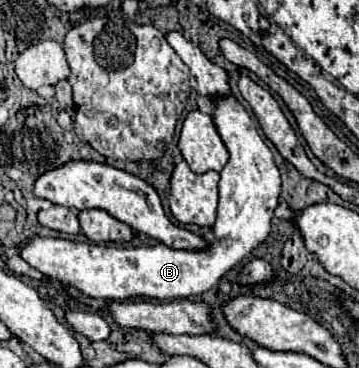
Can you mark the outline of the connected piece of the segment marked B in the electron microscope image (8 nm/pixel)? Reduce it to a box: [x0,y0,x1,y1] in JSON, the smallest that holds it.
[19,30,281,300]

